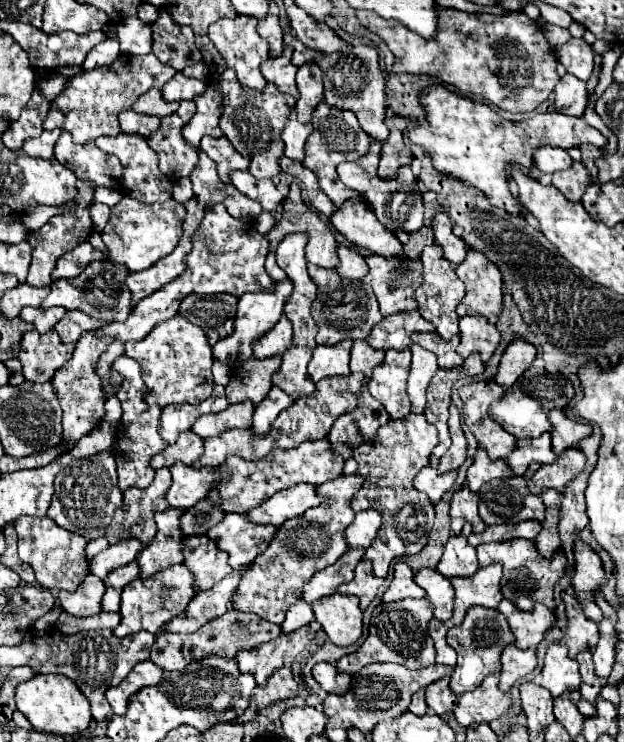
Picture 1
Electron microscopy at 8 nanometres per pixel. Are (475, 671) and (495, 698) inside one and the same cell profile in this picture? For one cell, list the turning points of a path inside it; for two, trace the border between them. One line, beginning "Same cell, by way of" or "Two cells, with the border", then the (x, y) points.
Two cells, with the border (458, 697), (460, 694), (464, 694), (464, 692), (475, 690), (490, 674), (501, 673)

